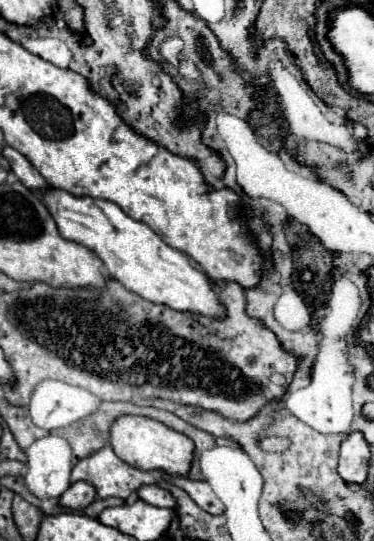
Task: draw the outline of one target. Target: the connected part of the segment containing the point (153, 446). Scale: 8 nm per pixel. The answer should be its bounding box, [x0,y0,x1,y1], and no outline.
[109,414,193,476]

